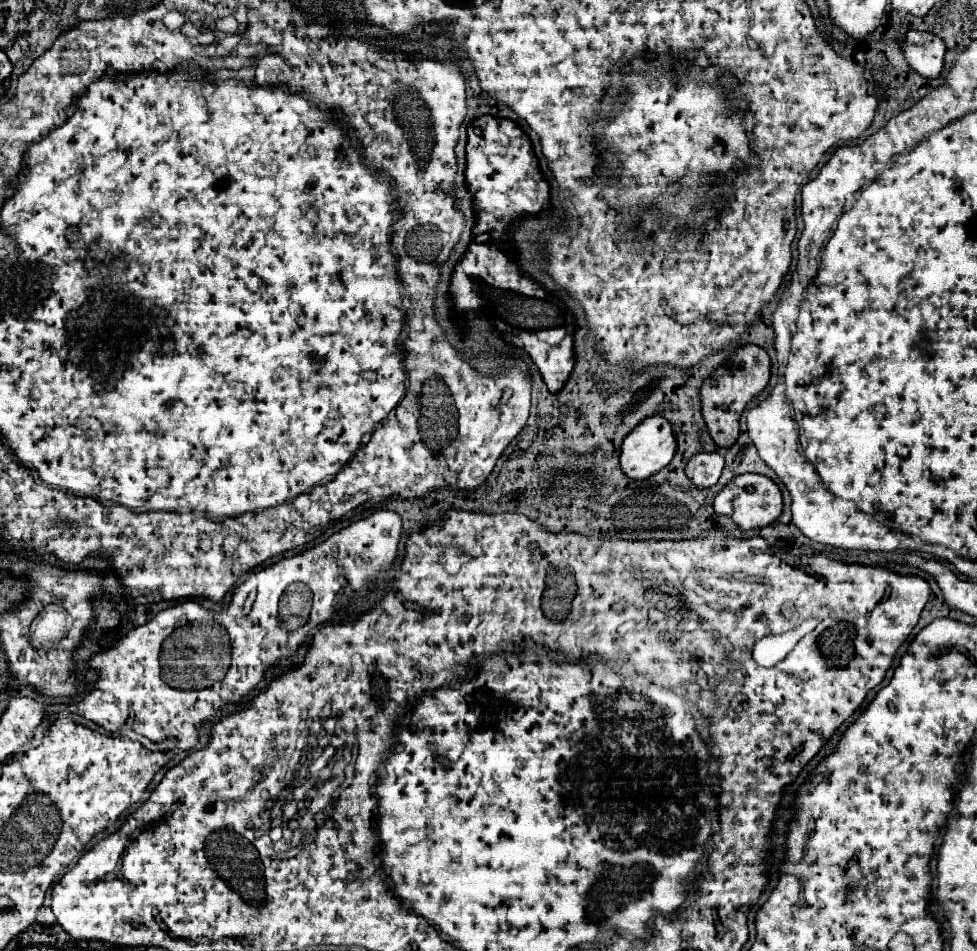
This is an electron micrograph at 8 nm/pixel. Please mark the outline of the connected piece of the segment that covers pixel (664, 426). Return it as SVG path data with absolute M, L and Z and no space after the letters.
M652 415L644 419L622 443L620 465L630 479L648 479L664 469L676 453L676 439L672 425Z

